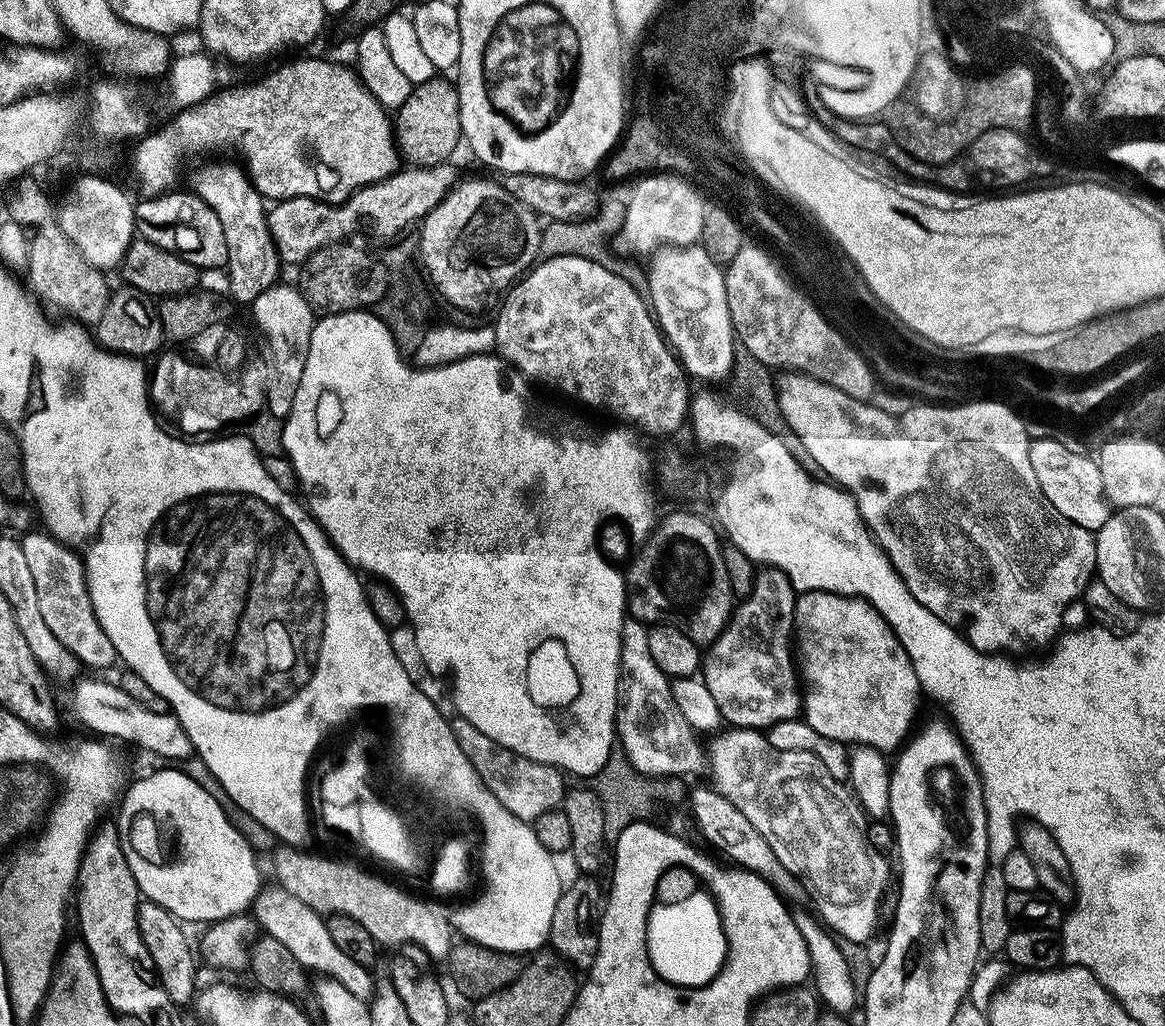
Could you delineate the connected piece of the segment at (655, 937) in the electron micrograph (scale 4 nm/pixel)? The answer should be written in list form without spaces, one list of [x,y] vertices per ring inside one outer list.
[[[700,890],[688,901],[661,907],[655,913],[648,930],[652,965],[656,968],[657,974],[668,984],[673,984],[675,988],[704,988],[723,972],[724,965],[728,963],[727,931],[723,926],[720,905],[713,897],[711,900],[704,892],[708,893]]]

